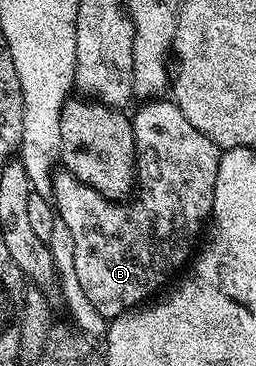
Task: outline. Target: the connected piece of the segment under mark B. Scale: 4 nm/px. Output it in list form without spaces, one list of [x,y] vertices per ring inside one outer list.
[[[146,99],[139,105],[142,106],[132,113],[138,156],[136,192],[133,196],[123,202],[110,201],[100,195],[100,191],[80,183],[80,179],[71,173],[58,171],[52,178],[52,204],[60,223],[68,227],[76,243],[76,279],[80,279],[80,287],[84,287],[84,295],[88,295],[92,307],[96,307],[96,311],[100,311],[100,315],[107,319],[121,317],[123,313],[153,298],[153,293],[182,264],[185,266],[191,260],[195,252],[194,240],[202,224],[205,221],[207,224],[214,211],[216,171],[220,156],[218,146],[208,139],[208,135],[196,131],[188,119],[184,119],[184,111],[180,111],[173,99]]]

